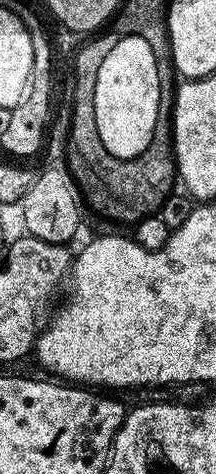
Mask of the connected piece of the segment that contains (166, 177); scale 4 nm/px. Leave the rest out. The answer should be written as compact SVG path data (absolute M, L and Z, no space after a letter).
M96 33L91 36L92 39L89 41L81 42L80 46L74 51L71 56L72 59L72 120L68 123L68 163L66 162L66 170L69 171L76 179L76 183L80 186L80 194L82 196L83 202L88 203L97 211L100 215L105 215L108 219L113 219L116 223L129 223L129 225L135 225L140 222L141 219L150 217L151 215L157 214L161 205L166 201L168 195L173 194L174 188L172 186L177 186L178 176L176 174L176 149L172 142L172 110L176 104L176 88L178 86L178 76L176 73L176 66L172 60L172 51L164 51L164 68L160 71L160 116L156 122L156 132L154 137L150 141L150 145L145 149L144 154L139 155L136 159L116 159L111 153L106 149L106 145L102 145L102 137L98 137L98 121L94 121L94 85L98 81L98 69L102 66L102 61L106 61L106 53L110 46L110 39L106 36L100 35L104 33Z

